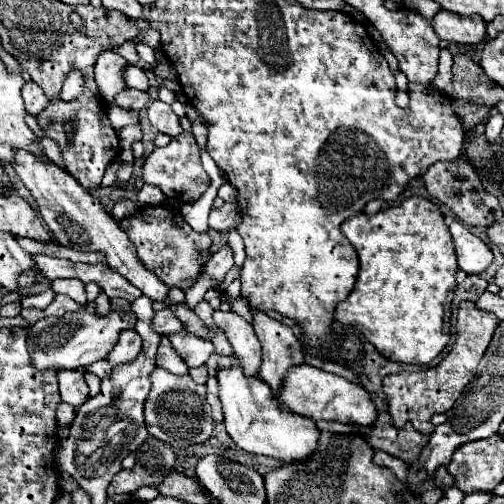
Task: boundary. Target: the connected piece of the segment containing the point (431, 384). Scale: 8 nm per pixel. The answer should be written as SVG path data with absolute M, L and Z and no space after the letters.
M463 301L457 311L457 339L451 347L451 351L443 357L443 361L435 367L429 367L425 371L401 371L395 375L387 375L383 379L383 395L389 405L389 413L393 419L393 425L401 427L407 421L413 423L413 427L427 435L435 427L431 423L431 417L437 413L445 413L451 409L451 405L457 401L465 385L473 379L473 373L485 355L485 349L499 325L499 319L483 309L477 309L475 303Z

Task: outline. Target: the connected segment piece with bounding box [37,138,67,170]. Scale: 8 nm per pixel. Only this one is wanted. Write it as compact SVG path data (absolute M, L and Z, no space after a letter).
M37 138L37 140L42 145L47 157L54 163L57 163L60 167L63 167L63 169L67 170L57 143L49 138Z

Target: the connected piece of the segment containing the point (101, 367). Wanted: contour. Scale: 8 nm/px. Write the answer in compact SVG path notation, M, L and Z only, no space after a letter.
M105 360L97 361L85 368L93 375L97 375L99 379L105 379L105 377L109 377L109 373L112 373L112 367Z

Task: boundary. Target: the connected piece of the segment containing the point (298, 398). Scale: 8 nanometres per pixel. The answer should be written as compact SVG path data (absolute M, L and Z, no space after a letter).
M301 363L301 365L293 365L283 383L281 383L281 391L279 391L279 399L285 407L289 407L293 413L311 417L313 421L325 419L325 421L343 421L343 423L359 423L359 425L371 425L377 417L377 409L369 397L369 393L357 385L347 381L345 377L339 377L335 373L327 373L319 367Z

